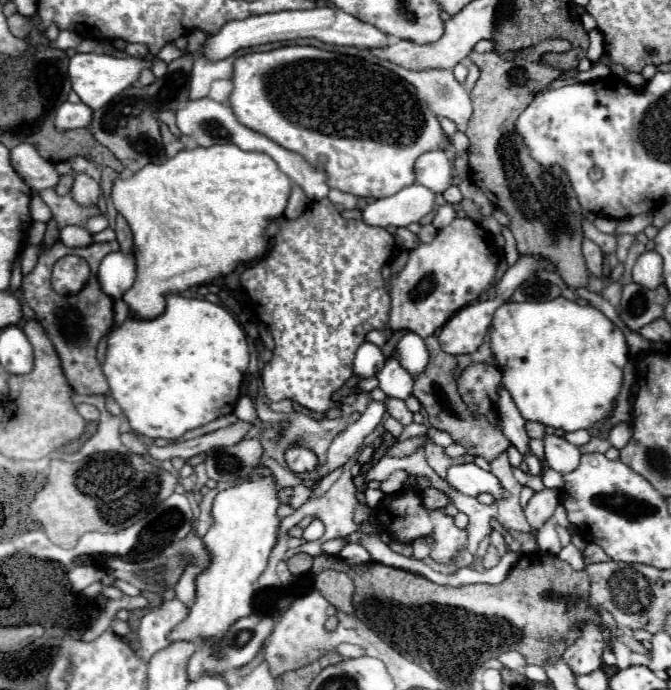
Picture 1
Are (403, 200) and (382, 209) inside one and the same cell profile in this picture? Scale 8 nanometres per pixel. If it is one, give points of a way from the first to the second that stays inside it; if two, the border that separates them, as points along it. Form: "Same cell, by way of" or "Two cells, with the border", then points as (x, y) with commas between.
Same cell, by way of (392, 205)

